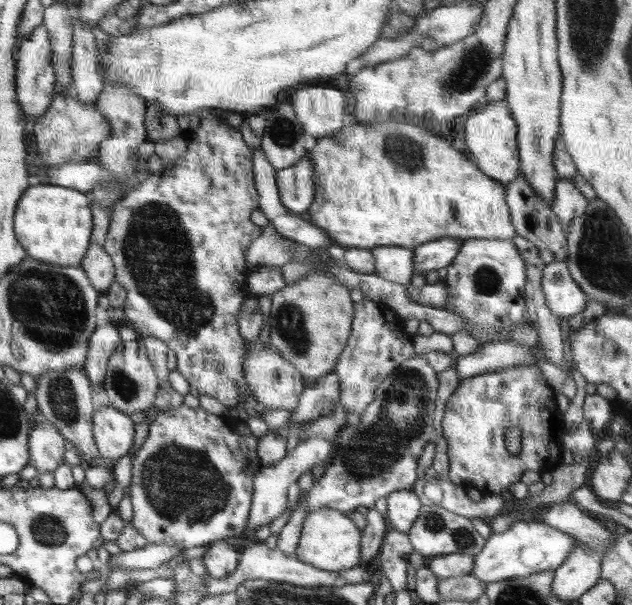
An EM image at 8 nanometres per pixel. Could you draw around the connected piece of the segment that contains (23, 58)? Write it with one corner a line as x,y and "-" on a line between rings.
41,24
31,34
29,40
22,42
19,48
18,59
18,101
23,112
29,118
39,118
51,106
57,96
57,72
54,70
53,40
47,28

